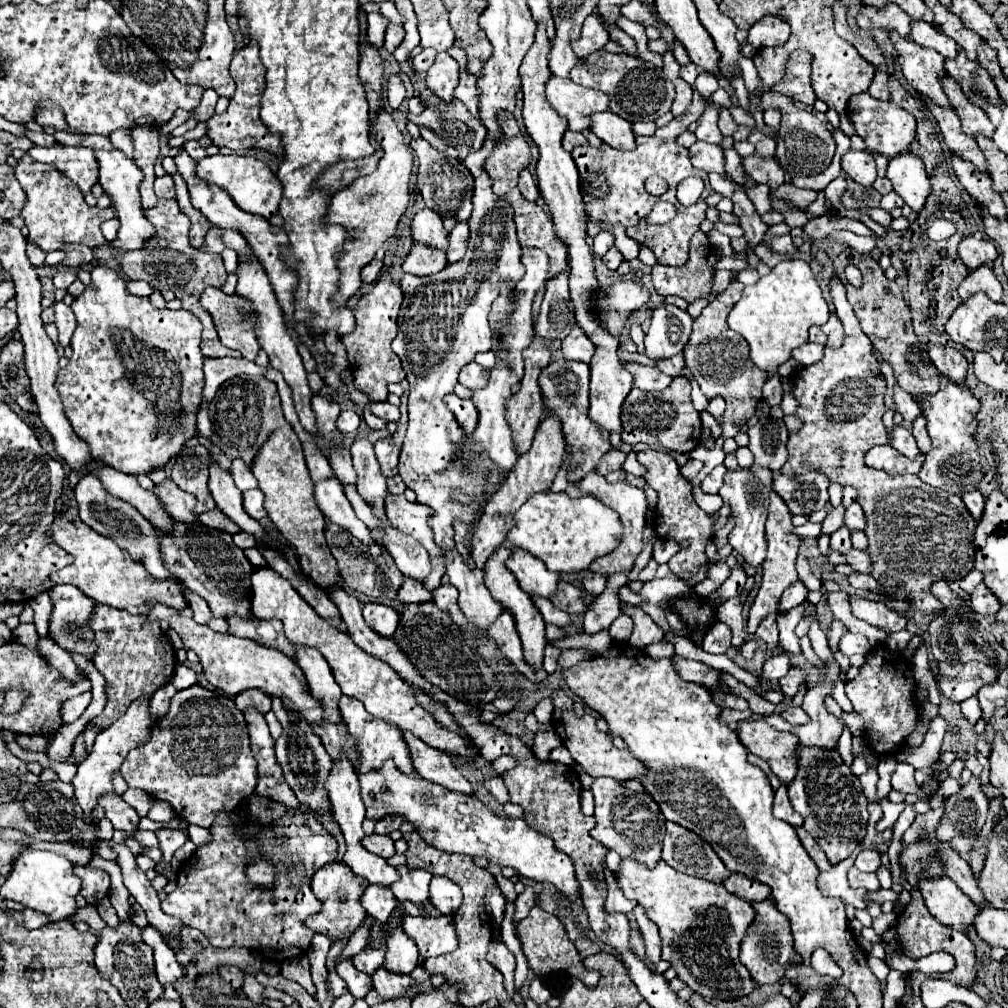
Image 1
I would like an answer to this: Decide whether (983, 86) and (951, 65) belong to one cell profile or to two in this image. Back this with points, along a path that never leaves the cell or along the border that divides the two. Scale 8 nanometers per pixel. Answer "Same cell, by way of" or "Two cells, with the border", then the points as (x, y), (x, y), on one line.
Same cell, by way of (966, 75)

